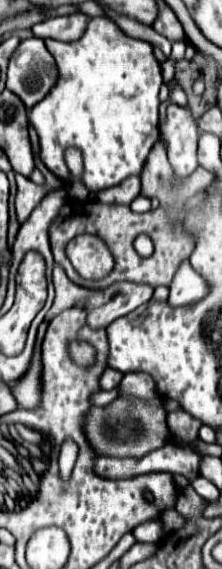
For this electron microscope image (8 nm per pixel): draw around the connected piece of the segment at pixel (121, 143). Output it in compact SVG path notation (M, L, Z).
M92 17L86 33L74 43L62 43L56 39L44 41L58 67L58 81L50 93L32 107L30 121L38 131L40 159L60 179L68 181L70 171L64 163L64 149L78 147L84 155L84 183L96 193L122 183L130 175L140 175L144 161L158 141L158 91L162 85L162 69L154 57L152 45L138 41L122 33L118 25L106 17Z

